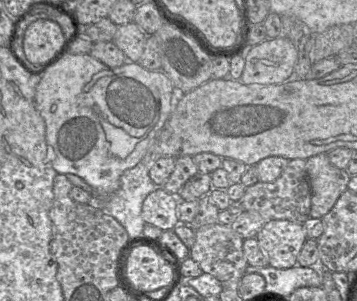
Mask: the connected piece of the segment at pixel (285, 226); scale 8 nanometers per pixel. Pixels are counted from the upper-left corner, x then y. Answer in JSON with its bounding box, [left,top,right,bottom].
[255,220,308,269]

